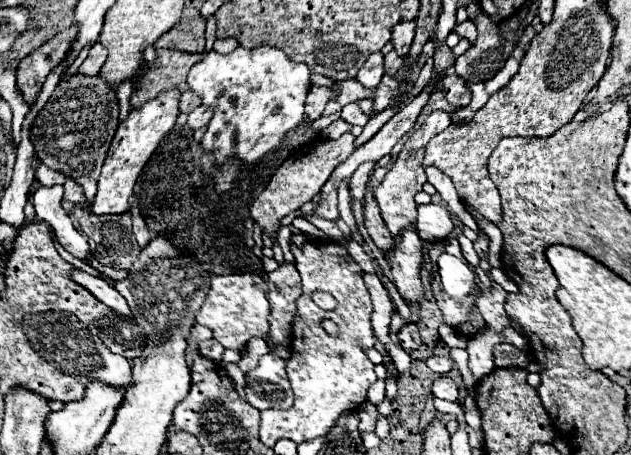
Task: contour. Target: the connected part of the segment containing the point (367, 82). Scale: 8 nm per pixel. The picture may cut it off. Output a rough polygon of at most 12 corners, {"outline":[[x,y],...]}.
{"outline":[[370,54],[356,80],[376,88],[384,74],[384,54]]}

